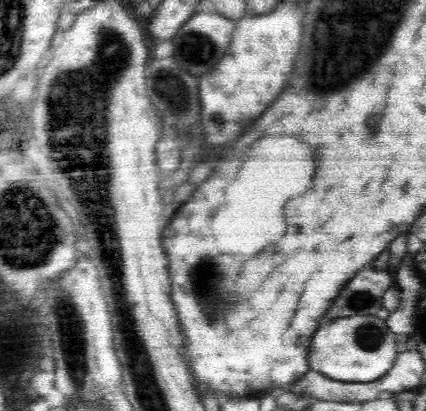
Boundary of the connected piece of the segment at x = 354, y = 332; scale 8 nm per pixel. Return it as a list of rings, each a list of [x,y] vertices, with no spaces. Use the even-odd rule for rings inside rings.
[[[377,315],[342,317],[324,323],[310,345],[309,368],[324,376],[345,382],[368,383],[386,375],[394,366],[396,357],[407,351],[407,346],[397,342],[387,324]]]

